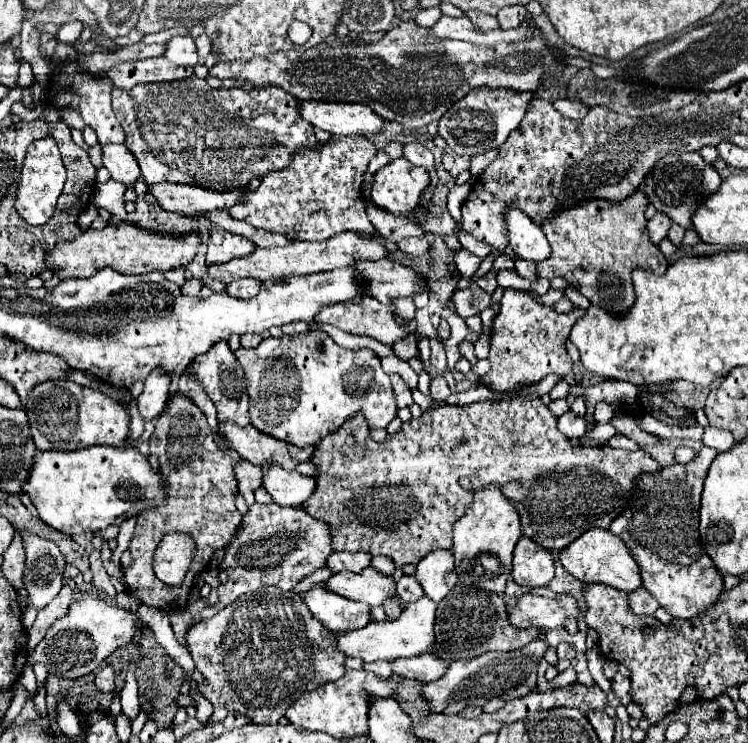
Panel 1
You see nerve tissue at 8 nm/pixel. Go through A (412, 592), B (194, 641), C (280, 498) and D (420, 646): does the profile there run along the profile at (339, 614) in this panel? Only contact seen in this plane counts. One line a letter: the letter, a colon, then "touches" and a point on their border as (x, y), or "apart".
A: apart
B: touches (315, 617)
C: apart
D: touches (354, 629)

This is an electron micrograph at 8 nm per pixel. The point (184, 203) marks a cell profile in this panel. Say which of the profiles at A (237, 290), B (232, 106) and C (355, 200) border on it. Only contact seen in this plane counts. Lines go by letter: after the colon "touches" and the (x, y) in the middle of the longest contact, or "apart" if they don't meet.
A: apart
B: touches (197, 185)
C: touches (237, 201)

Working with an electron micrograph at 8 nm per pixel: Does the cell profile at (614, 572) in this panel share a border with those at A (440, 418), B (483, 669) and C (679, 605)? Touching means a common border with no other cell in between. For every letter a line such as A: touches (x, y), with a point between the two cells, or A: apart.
A: touches (581, 535)
B: apart
C: touches (630, 553)

